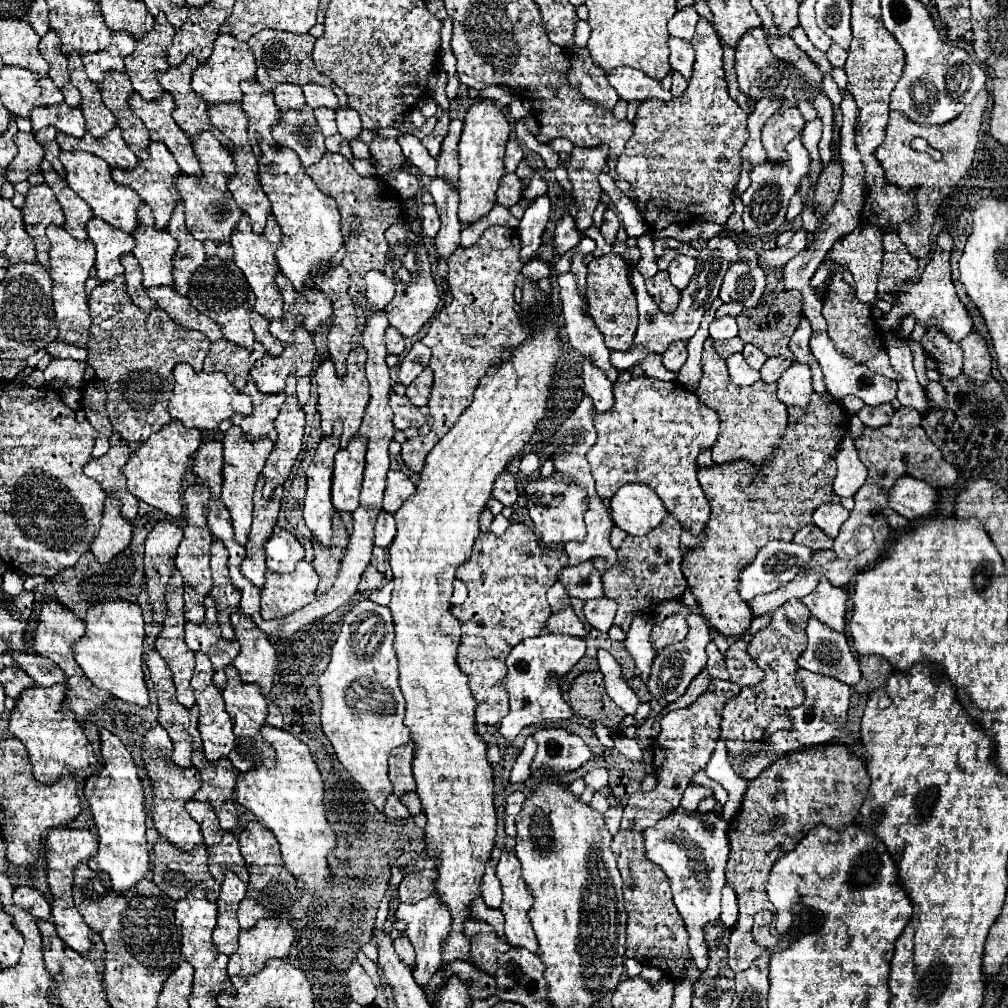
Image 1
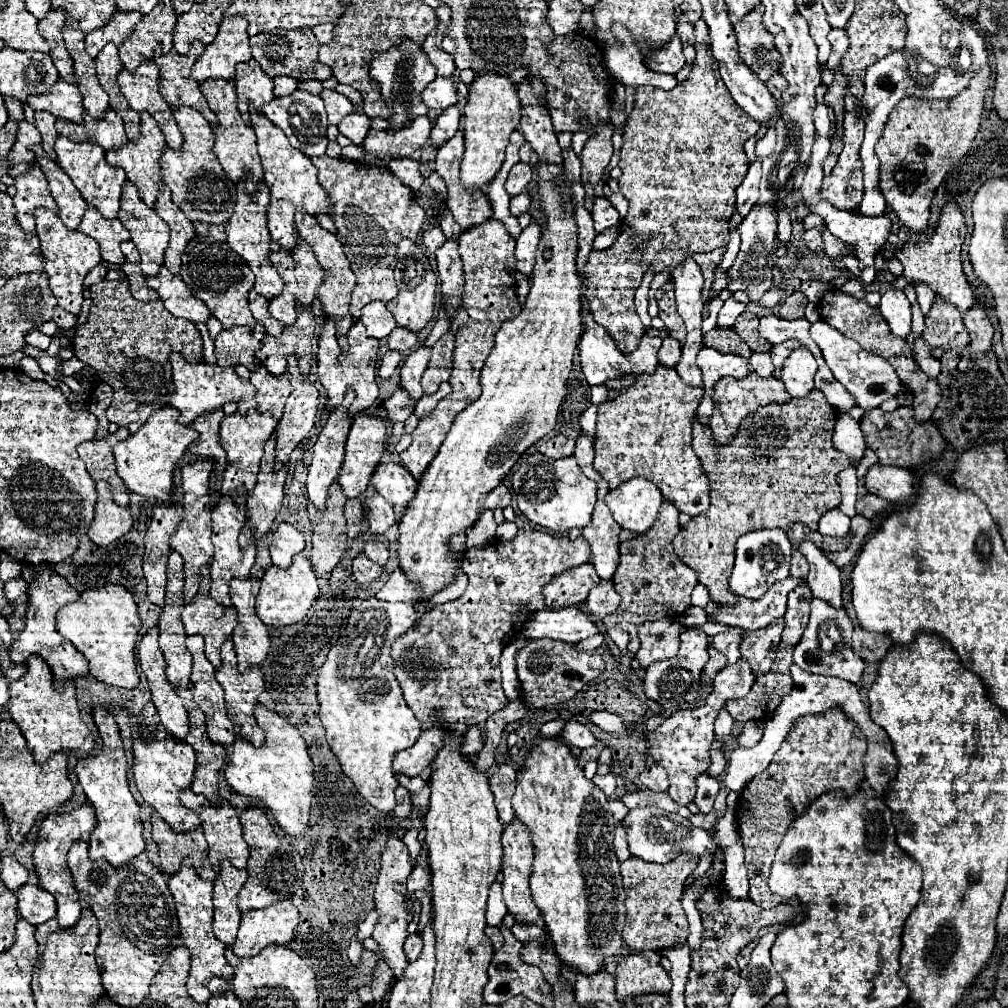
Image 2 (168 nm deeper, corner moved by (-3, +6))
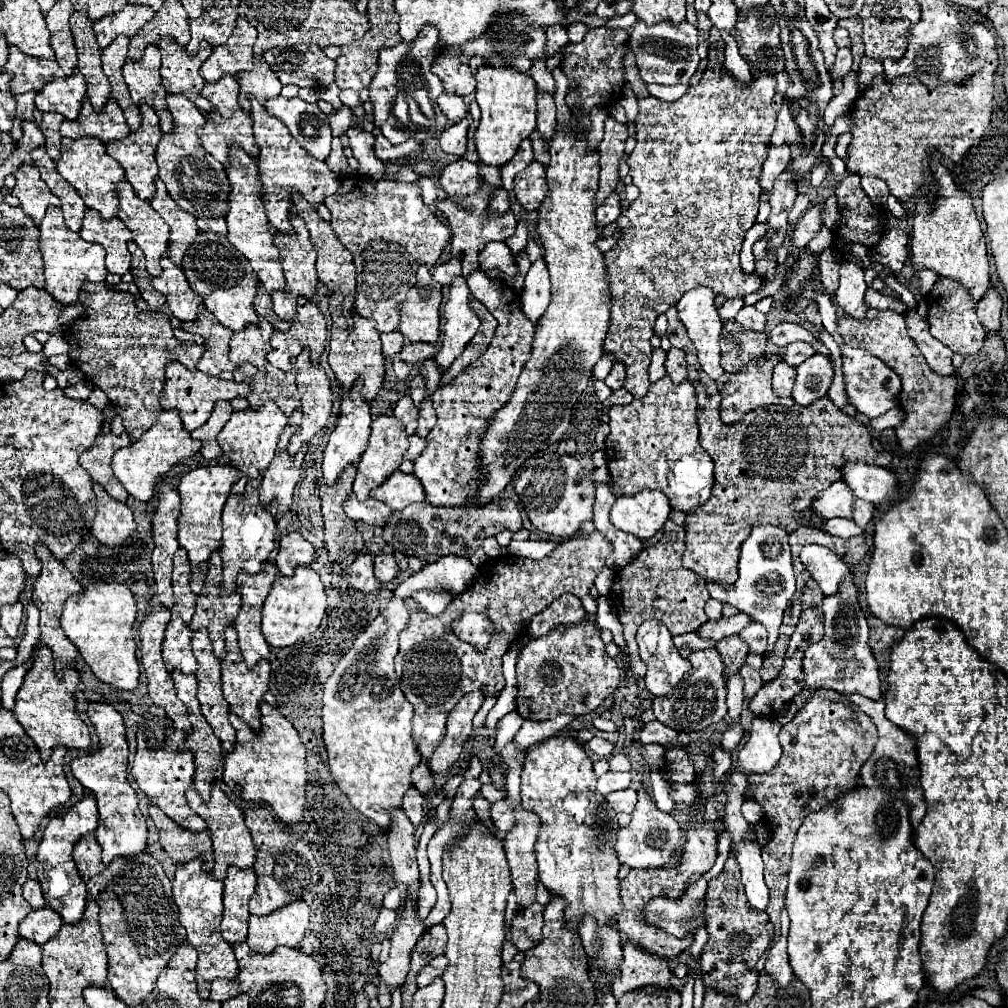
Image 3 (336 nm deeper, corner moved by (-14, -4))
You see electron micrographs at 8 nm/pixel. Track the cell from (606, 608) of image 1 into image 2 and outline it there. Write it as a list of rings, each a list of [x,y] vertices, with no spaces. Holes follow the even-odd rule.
[[[601,581],[595,589],[591,589],[585,605],[587,605],[587,611],[601,621],[607,615],[613,615],[615,609],[619,607],[619,593],[615,593],[615,587],[611,585],[611,581]]]

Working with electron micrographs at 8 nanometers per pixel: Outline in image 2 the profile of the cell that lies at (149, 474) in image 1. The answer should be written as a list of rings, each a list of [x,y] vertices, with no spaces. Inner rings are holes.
[[[173,407],[159,409],[157,413],[151,415],[151,419],[147,419],[147,423],[137,433],[129,435],[125,441],[113,447],[117,473],[125,481],[129,491],[151,499],[163,499],[163,501],[171,497],[173,469],[179,463],[179,459],[185,455],[189,443],[193,443],[199,437],[199,433],[193,427],[181,425],[177,417],[179,411]]]

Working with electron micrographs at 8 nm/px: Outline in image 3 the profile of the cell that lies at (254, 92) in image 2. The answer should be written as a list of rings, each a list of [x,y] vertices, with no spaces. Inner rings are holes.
[[[262,57],[254,59],[254,69],[252,71],[242,71],[238,73],[240,81],[240,93],[242,95],[254,95],[260,103],[266,103],[266,99],[280,95],[282,83],[280,79],[272,73],[268,63]]]

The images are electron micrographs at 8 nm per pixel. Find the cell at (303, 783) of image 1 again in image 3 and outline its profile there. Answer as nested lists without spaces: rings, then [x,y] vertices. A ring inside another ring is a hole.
[[[266,701],[260,703],[262,727],[254,731],[234,713],[230,713],[230,723],[236,729],[236,743],[230,753],[224,755],[224,777],[222,781],[246,801],[268,803],[276,817],[288,825],[298,823],[304,813],[306,799],[306,747],[302,745],[294,725]]]

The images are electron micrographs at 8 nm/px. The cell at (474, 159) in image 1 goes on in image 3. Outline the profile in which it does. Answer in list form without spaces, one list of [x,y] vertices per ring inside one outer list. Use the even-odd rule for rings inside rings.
[[[482,65],[476,73],[476,95],[474,99],[480,105],[482,117],[480,125],[476,129],[476,151],[484,165],[502,167],[508,163],[520,141],[530,137],[530,133],[536,129],[536,93],[538,87],[534,79],[520,71],[510,71],[506,67],[486,67]]]

